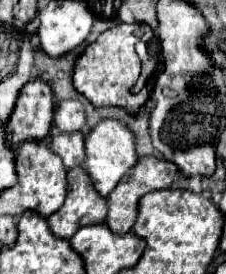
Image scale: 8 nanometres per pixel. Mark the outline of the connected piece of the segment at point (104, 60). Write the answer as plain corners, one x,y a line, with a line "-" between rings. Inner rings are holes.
121,23
113,29
103,31
93,43
85,47
85,51
77,57
75,69
73,69
73,87
85,95
93,107
123,107
127,113
139,113
143,105
149,99
149,89
147,85
139,93
129,93
129,89
141,79
143,73
143,61
139,59
135,51
135,43
143,41
145,45
153,45
153,31
145,23
-
137,33
141,37
137,37

